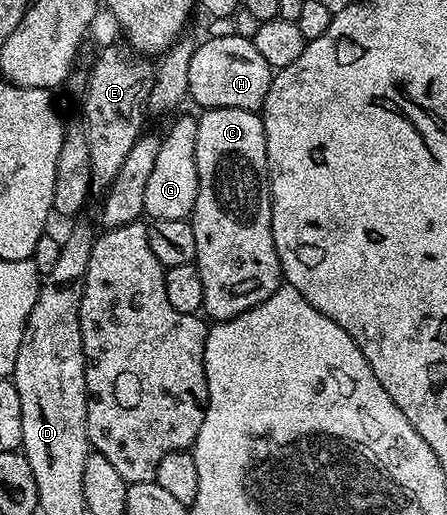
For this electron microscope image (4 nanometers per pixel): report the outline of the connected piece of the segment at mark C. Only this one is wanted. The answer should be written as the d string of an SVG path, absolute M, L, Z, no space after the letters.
M232 107L207 109L201 115L196 127L198 194L190 226L196 231L196 264L204 283L202 309L217 323L264 303L284 278L272 239L270 176L261 116L253 109Z

